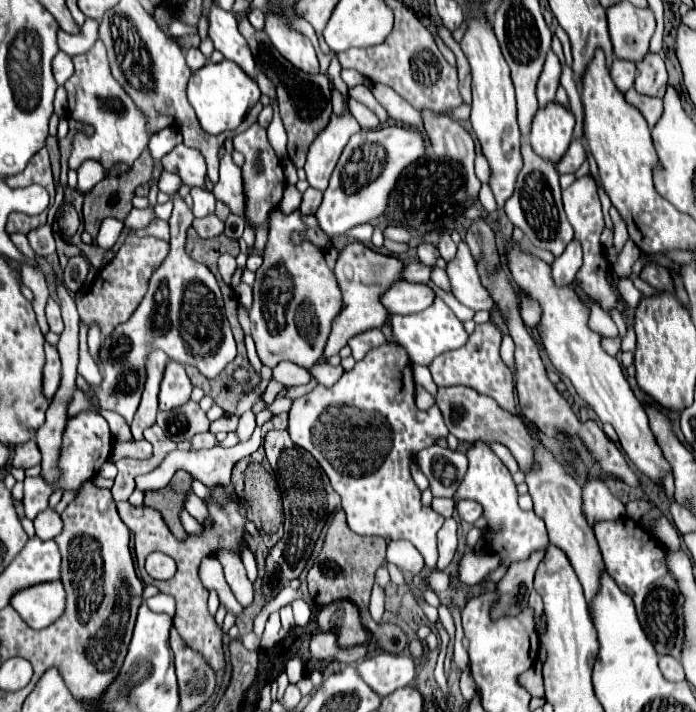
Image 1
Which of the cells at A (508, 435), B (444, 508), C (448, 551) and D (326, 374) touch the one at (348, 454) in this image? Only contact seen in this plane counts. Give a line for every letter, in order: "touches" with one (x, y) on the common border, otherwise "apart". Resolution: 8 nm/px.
A: touches (443, 419)
B: touches (437, 512)
C: touches (437, 543)
D: touches (333, 384)

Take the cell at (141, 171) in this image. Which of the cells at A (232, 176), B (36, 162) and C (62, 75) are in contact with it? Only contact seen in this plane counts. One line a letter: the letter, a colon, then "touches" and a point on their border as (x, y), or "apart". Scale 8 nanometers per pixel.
A: apart
B: apart
C: apart

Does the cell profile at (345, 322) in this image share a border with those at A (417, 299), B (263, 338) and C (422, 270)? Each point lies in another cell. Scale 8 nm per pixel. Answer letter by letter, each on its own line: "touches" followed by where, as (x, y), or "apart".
A: touches (384, 294)
B: touches (338, 311)
C: touches (401, 271)

